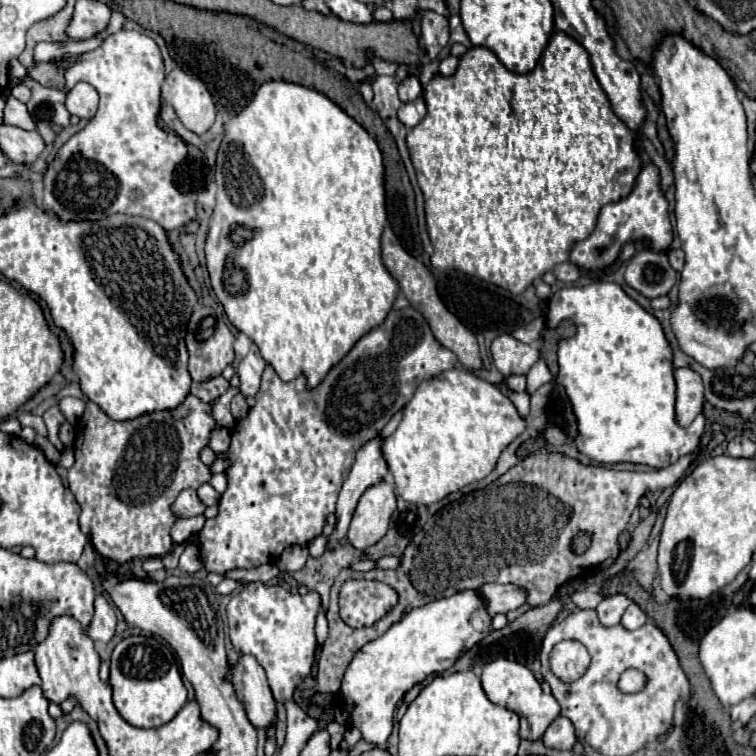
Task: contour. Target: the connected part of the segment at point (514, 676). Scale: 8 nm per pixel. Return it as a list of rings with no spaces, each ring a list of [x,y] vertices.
[[[508,659],[490,661],[482,673],[482,689],[486,691],[492,703],[506,707],[520,717],[520,737],[522,739],[528,739],[528,741],[542,739],[548,725],[560,715],[558,701],[552,695],[546,695],[540,683],[536,681],[534,673],[516,661],[508,661]]]

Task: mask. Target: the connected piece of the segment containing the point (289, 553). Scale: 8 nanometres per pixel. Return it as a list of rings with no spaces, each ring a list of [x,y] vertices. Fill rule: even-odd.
[[[294,545],[294,547],[288,547],[288,549],[278,557],[276,565],[278,565],[280,571],[292,573],[292,571],[300,571],[300,569],[304,567],[306,559],[308,559],[308,549]]]

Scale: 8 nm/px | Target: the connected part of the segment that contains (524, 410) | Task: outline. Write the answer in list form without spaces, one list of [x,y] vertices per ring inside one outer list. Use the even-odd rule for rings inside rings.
[[[502,381],[502,383],[498,385],[498,389],[500,389],[508,399],[512,399],[512,401],[514,401],[514,405],[518,407],[518,411],[520,411],[520,415],[522,415],[522,417],[526,417],[526,415],[528,415],[528,411],[530,411],[530,397],[528,397],[526,393],[516,393],[516,391],[508,389],[506,381]]]

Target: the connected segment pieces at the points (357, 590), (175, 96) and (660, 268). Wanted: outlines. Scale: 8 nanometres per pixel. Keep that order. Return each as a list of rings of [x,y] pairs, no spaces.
[[[348,581],[340,591],[340,617],[350,627],[370,627],[398,603],[394,587],[380,581]]]
[[[180,67],[166,75],[162,85],[162,101],[170,103],[182,125],[196,135],[204,135],[216,117],[212,95],[200,79],[194,79]]]
[[[638,251],[630,259],[624,277],[626,277],[626,283],[630,287],[634,287],[636,291],[640,291],[642,295],[646,295],[650,299],[660,297],[660,295],[666,295],[674,287],[674,283],[676,283],[676,271],[668,263],[668,257],[662,255],[662,253],[654,253],[654,251]]]

